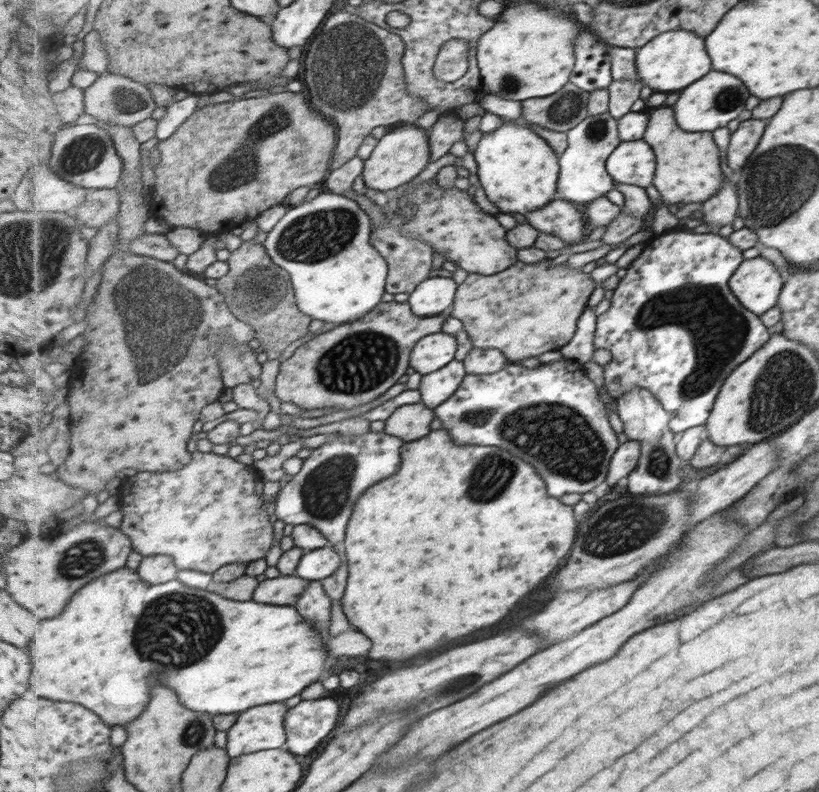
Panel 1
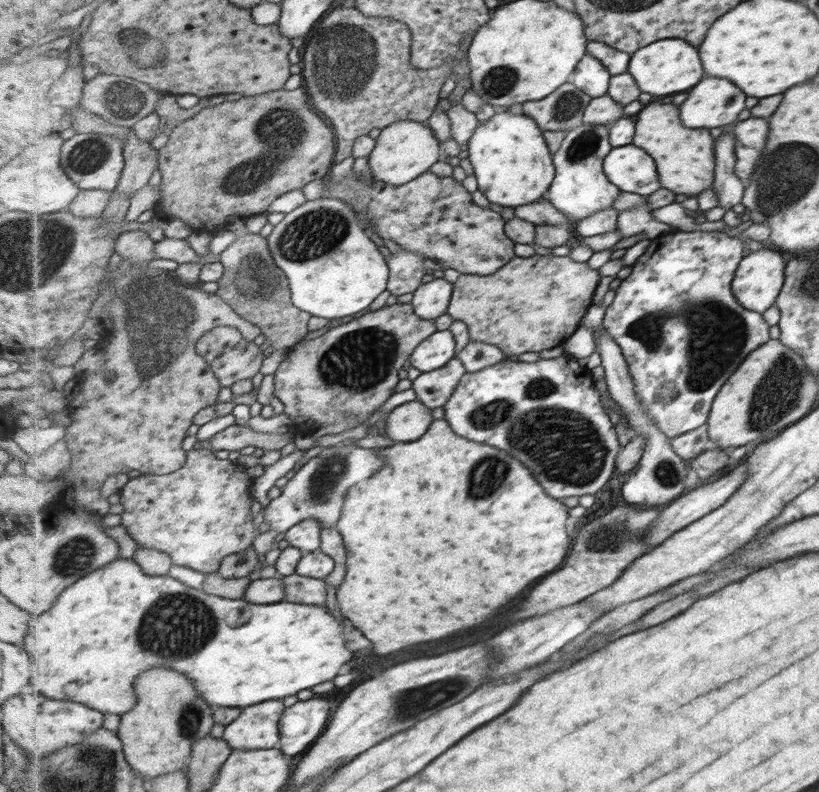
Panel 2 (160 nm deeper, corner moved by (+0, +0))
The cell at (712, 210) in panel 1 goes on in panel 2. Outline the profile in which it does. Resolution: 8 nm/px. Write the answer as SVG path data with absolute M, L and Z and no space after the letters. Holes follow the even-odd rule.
M735 122L721 132L721 136L717 138L719 146L715 146L715 186L713 186L713 190L717 194L719 206L726 209L731 209L731 206L741 202L741 194L745 187L745 182L742 182L737 176L733 176L735 156L733 156L733 136L729 130L733 126L735 126Z

